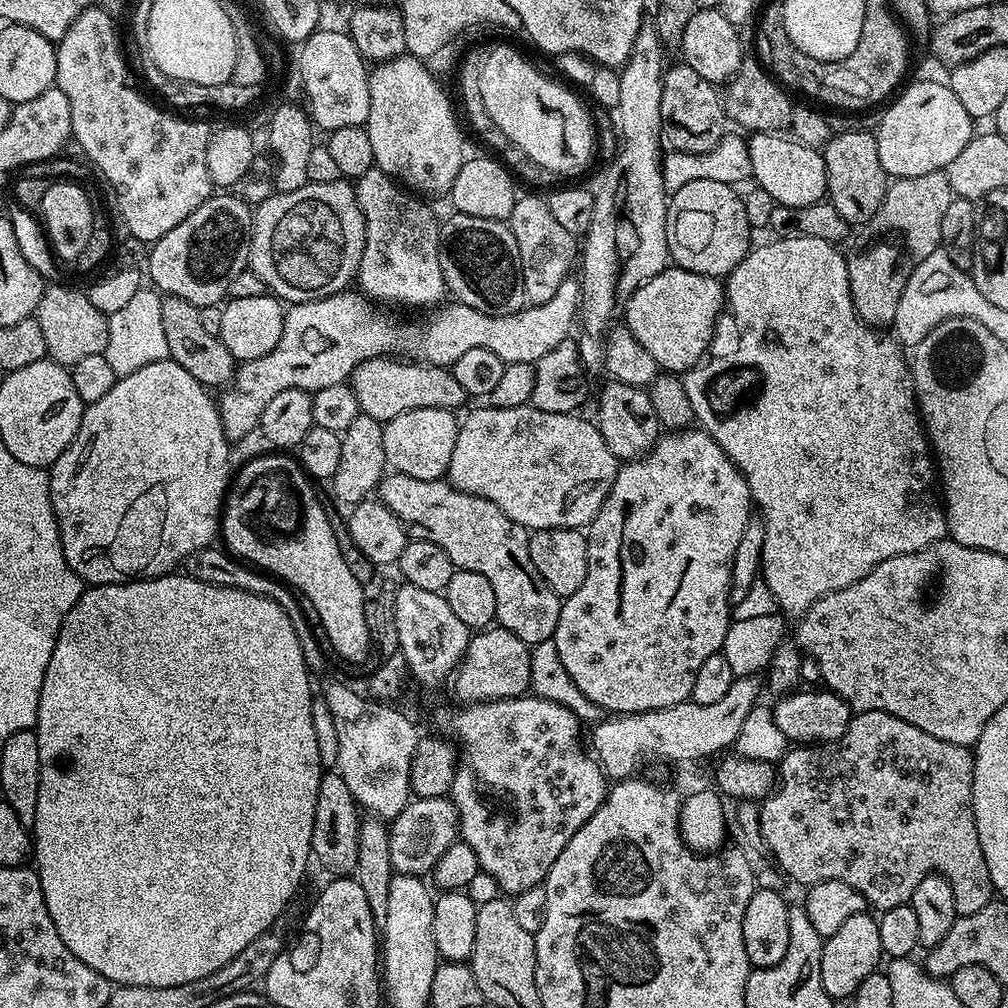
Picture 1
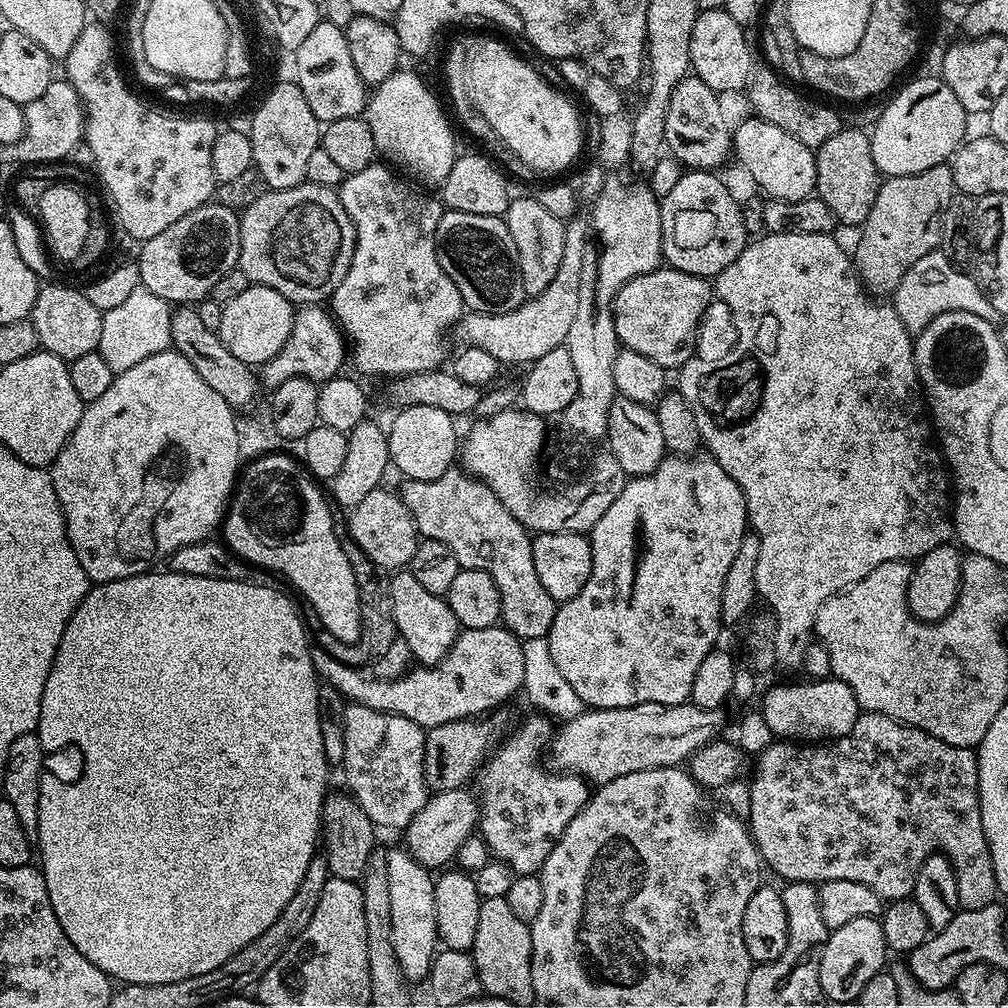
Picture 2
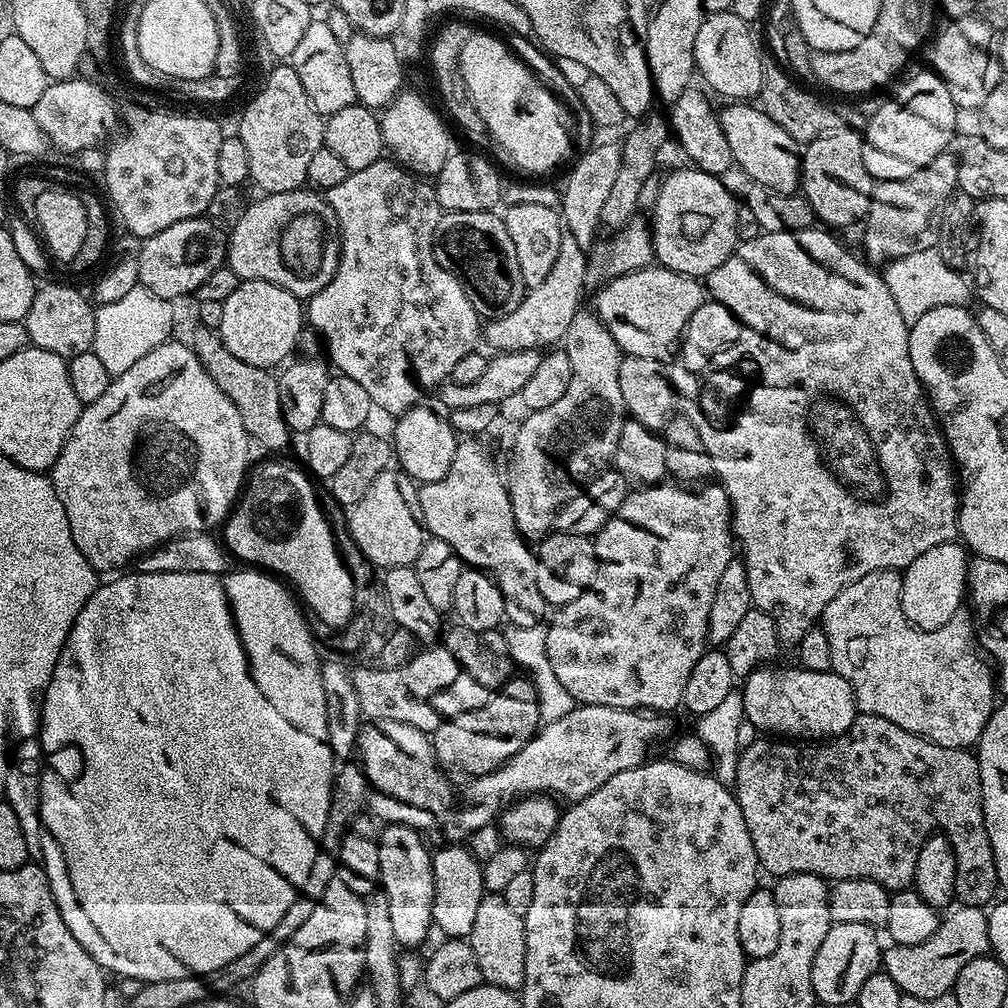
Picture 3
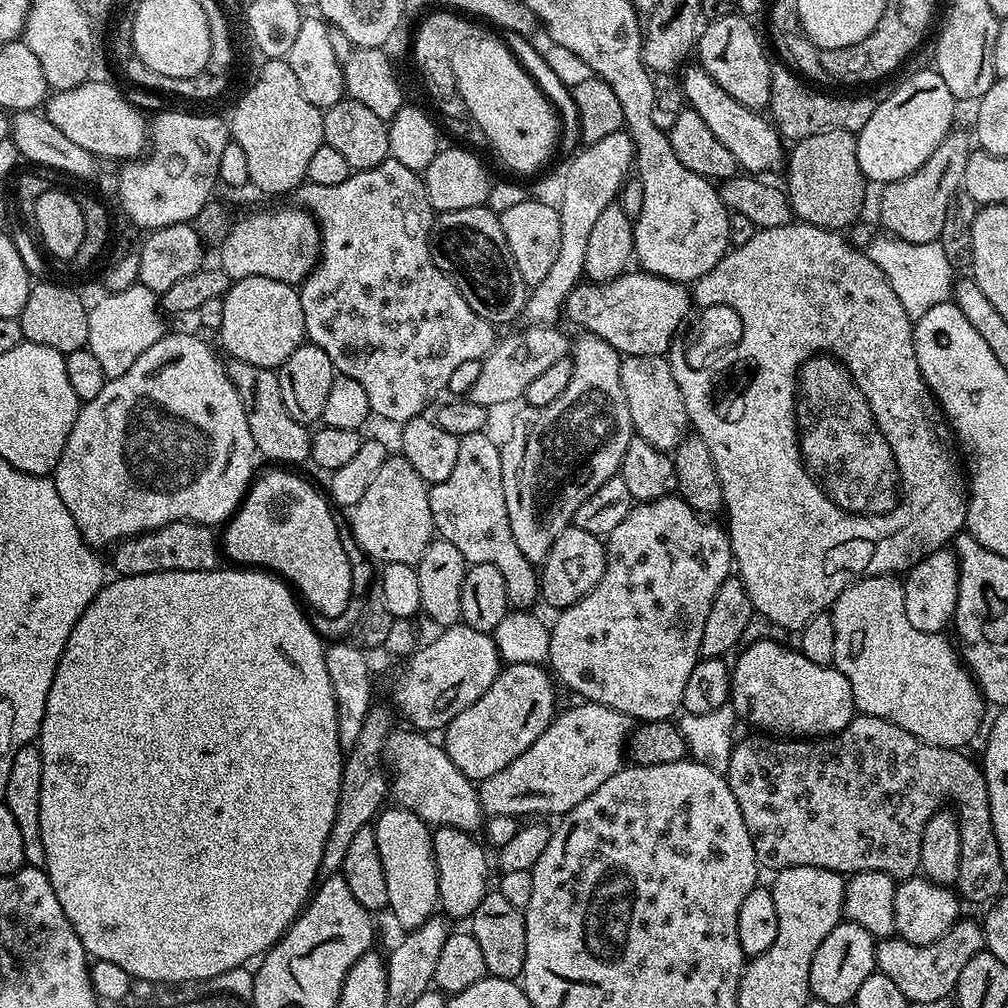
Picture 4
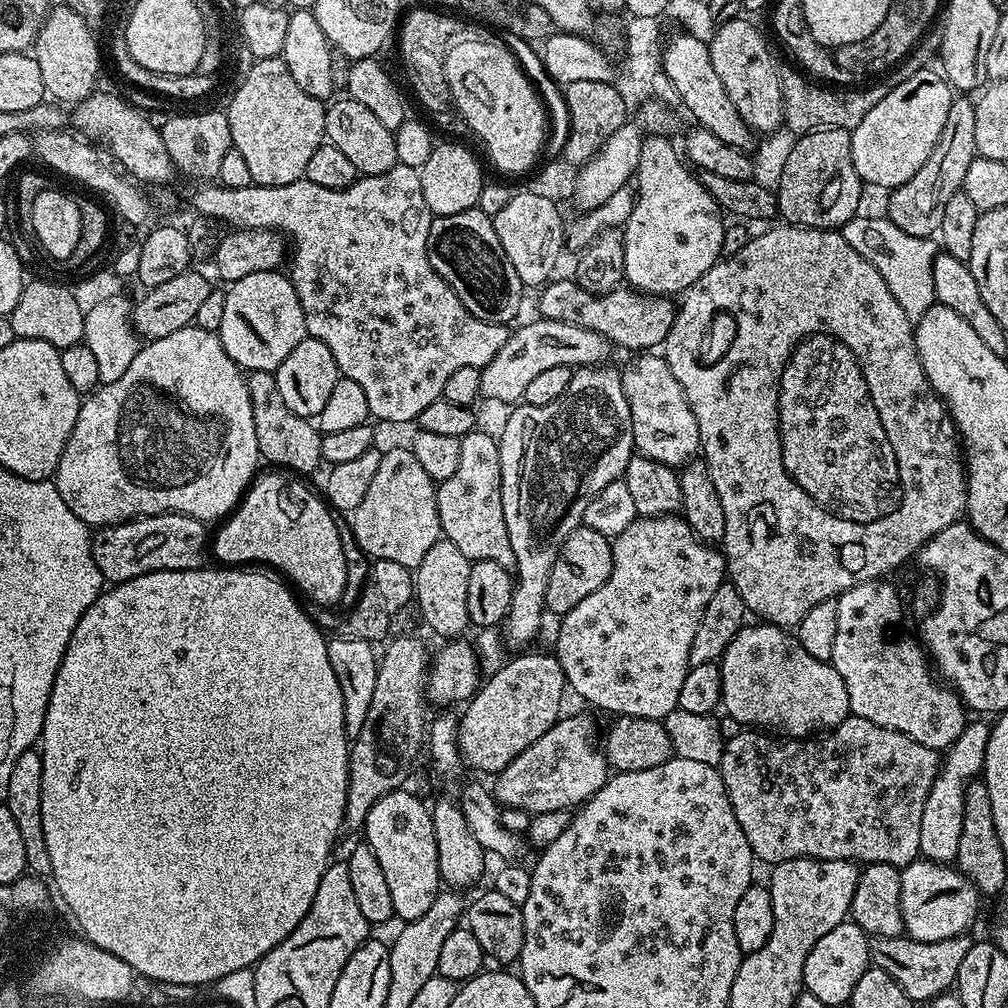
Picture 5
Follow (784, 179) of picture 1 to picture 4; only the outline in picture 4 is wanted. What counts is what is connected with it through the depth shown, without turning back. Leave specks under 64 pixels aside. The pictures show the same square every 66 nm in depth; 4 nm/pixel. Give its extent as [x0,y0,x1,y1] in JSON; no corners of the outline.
[683,68,786,174]

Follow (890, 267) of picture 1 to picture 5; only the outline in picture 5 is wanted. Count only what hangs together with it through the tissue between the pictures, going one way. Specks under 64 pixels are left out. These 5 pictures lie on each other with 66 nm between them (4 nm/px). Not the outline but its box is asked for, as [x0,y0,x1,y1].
[887,94,976,237]

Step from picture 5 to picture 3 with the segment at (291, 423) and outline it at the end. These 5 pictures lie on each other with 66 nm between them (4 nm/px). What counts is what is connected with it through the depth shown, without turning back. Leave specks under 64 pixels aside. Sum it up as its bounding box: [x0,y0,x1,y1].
[190,326,290,452]

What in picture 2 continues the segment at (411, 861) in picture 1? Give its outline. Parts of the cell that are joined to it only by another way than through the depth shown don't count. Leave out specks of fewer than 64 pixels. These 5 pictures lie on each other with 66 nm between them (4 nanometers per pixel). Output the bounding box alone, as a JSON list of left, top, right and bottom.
[403,787,480,870]

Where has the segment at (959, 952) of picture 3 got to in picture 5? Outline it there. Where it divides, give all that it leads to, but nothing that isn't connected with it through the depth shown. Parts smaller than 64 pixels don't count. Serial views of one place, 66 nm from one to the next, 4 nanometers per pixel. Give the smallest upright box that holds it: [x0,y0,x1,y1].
[868,935,974,1002]

